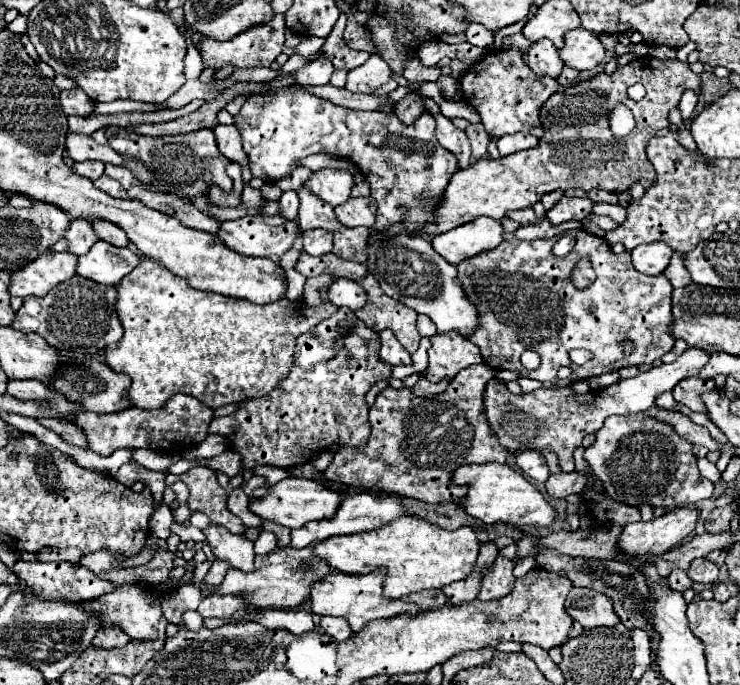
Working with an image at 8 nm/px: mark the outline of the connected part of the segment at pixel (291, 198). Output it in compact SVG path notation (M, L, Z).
M285 191L283 197L279 199L279 205L281 205L281 217L289 219L289 221L295 221L297 219L297 209L299 209L299 199L297 195L293 195L293 191Z

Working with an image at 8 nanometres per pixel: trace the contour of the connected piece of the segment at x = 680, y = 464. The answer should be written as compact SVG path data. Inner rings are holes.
M643 413L605 419L597 439L585 449L585 461L601 479L605 493L619 503L641 507L643 503L663 509L695 505L713 495L713 483L697 469L693 445L681 439L667 423L649 419Z

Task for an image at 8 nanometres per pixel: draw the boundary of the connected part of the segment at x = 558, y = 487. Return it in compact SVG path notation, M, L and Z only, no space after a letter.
M557 473L551 475L545 483L547 495L553 499L565 499L567 495L579 495L585 489L587 479L579 473Z

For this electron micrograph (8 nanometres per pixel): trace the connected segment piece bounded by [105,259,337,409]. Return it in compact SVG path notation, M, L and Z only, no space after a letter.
M143 259L117 285L117 293L117 315L123 323L125 335L115 347L105 349L105 357L113 371L131 377L133 383L129 397L131 403L141 409L159 409L177 393L191 395L211 409L241 399L265 397L289 375L293 367L295 339L337 311L327 299L327 287L321 289L321 305L317 307L309 307L303 299L301 305L293 303L285 295L275 303L257 305L247 299L193 289L185 279L173 275L167 267L161 267L161 263L153 263L151 259Z

